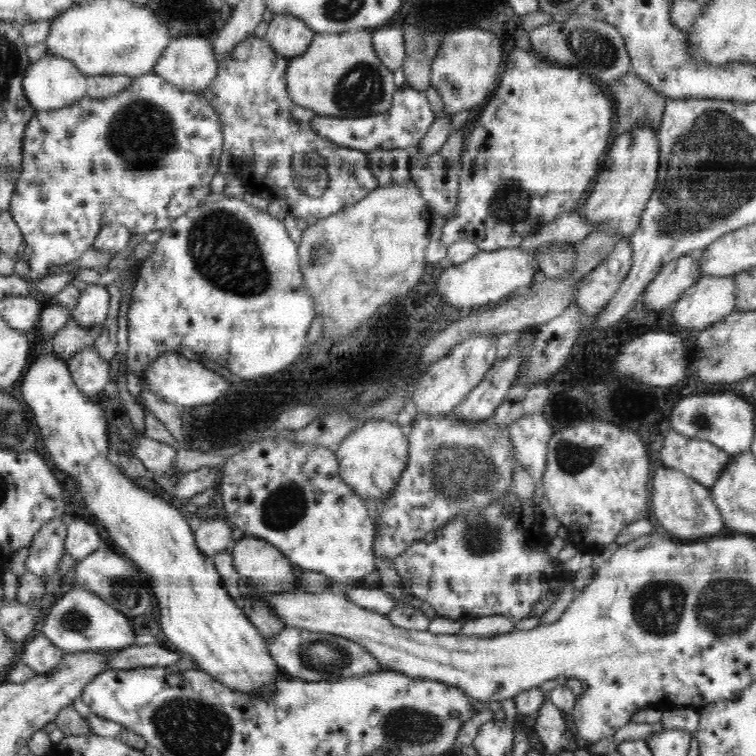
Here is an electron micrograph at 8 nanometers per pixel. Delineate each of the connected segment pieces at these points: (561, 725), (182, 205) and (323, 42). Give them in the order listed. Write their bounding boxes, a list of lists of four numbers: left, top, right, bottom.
[[534,694,566,754],[9,72,224,279],[286,30,397,119]]

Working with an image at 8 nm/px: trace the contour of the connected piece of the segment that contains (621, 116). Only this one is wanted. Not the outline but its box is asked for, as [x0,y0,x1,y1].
[607,72,667,138]

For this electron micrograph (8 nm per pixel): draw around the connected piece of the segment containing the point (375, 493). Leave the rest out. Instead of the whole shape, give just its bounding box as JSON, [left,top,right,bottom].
[334,419,409,504]

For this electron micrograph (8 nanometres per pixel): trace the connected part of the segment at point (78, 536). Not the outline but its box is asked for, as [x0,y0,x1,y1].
[65,517,105,561]

